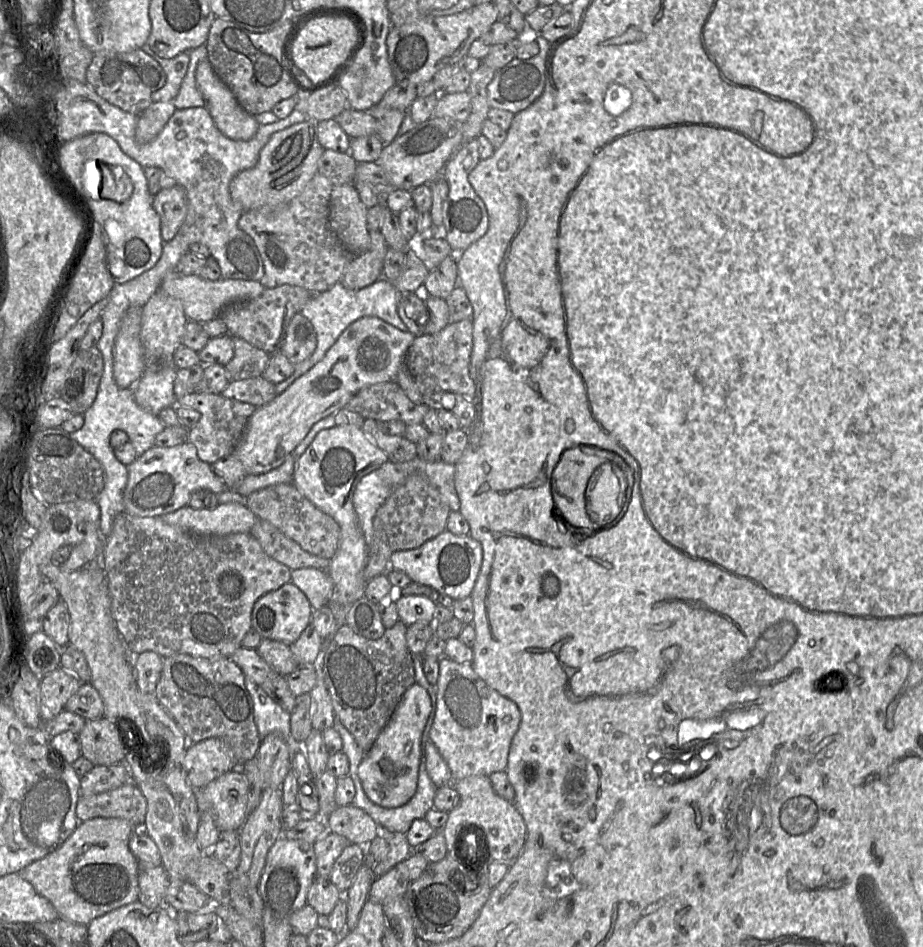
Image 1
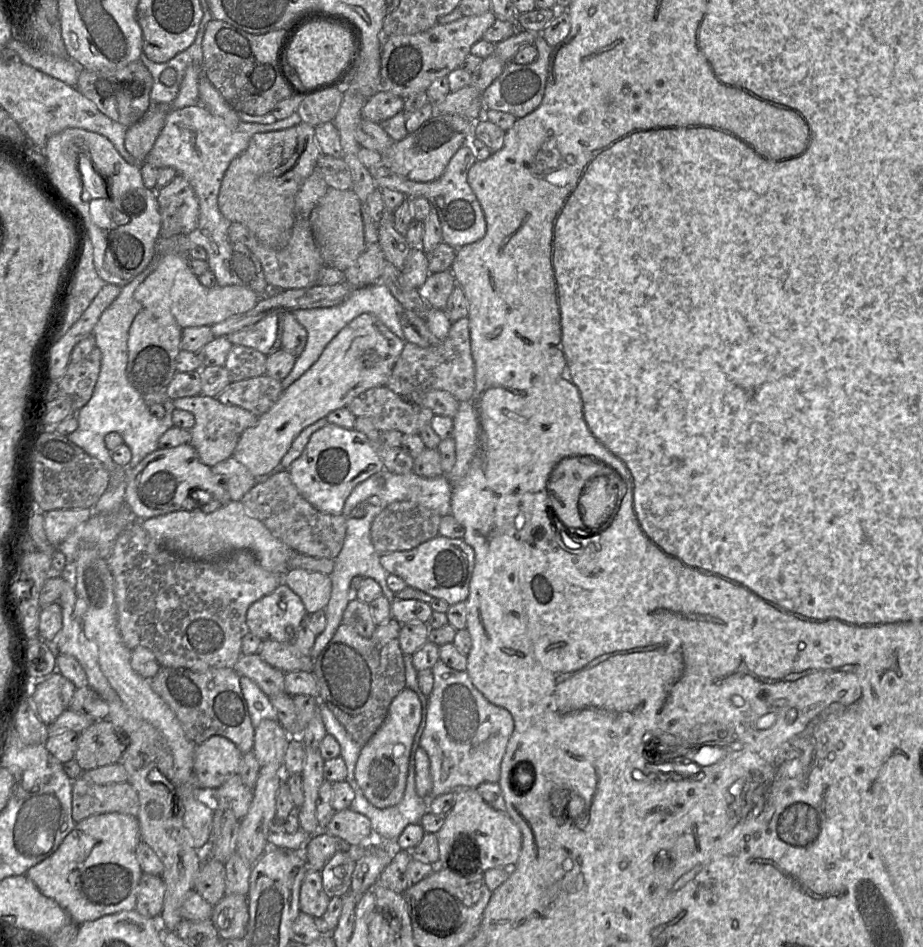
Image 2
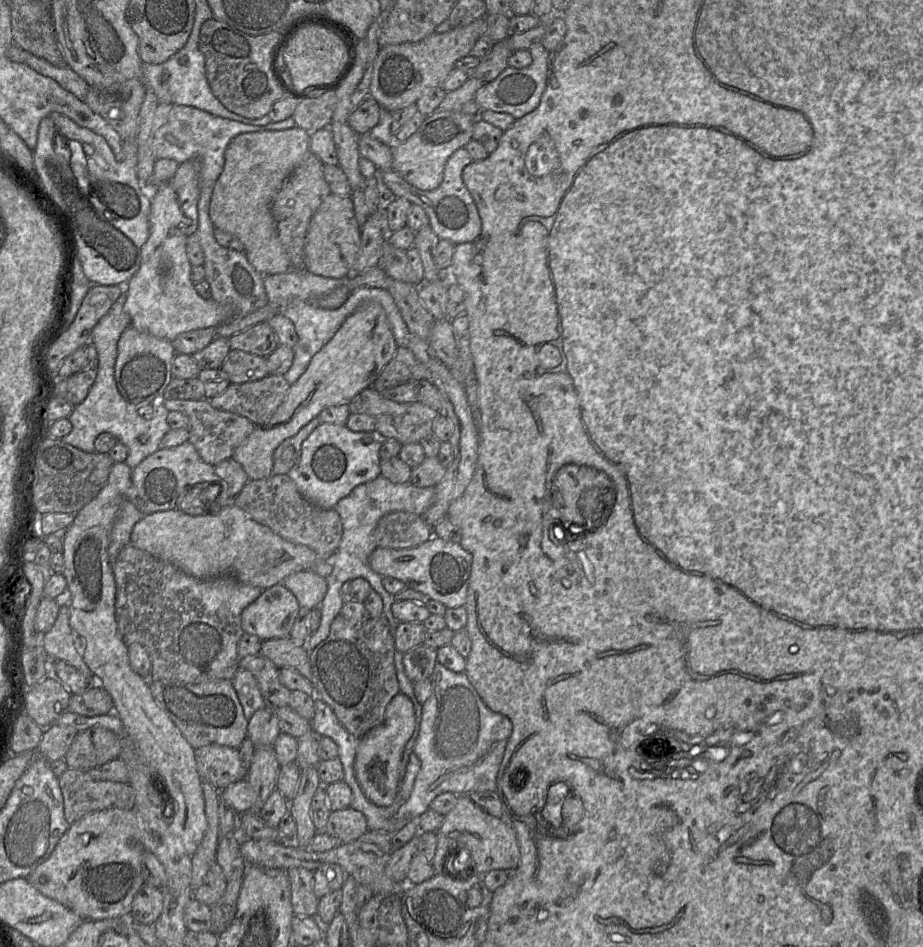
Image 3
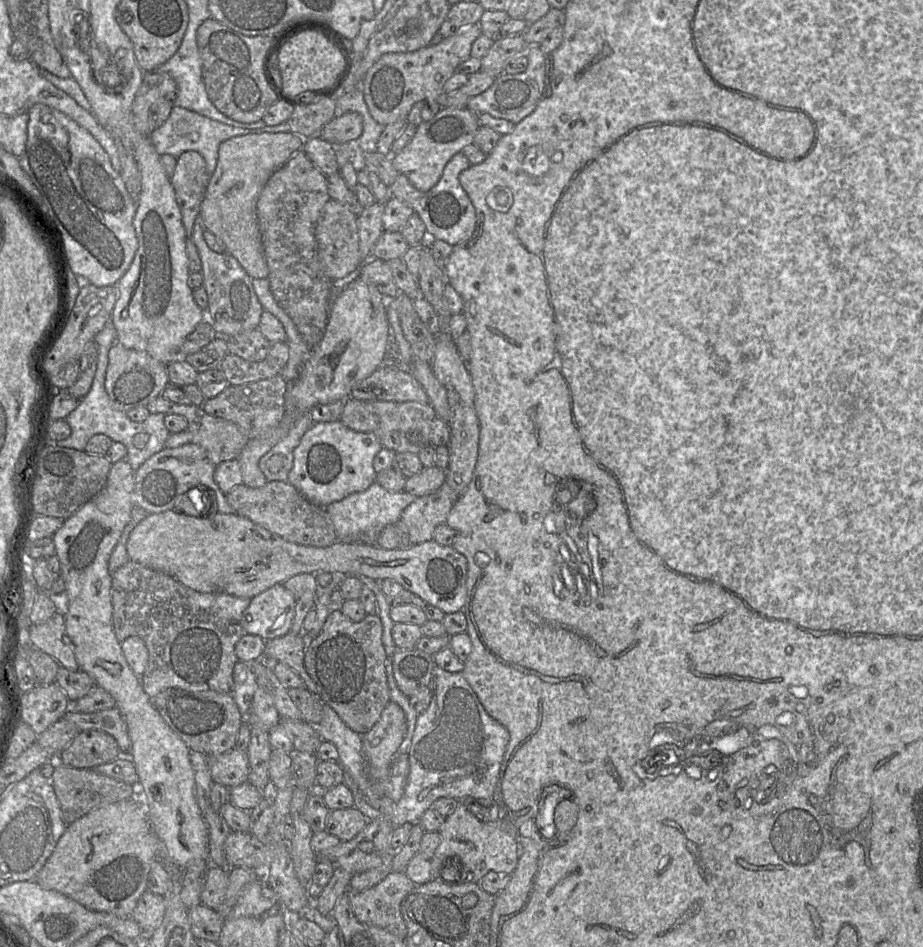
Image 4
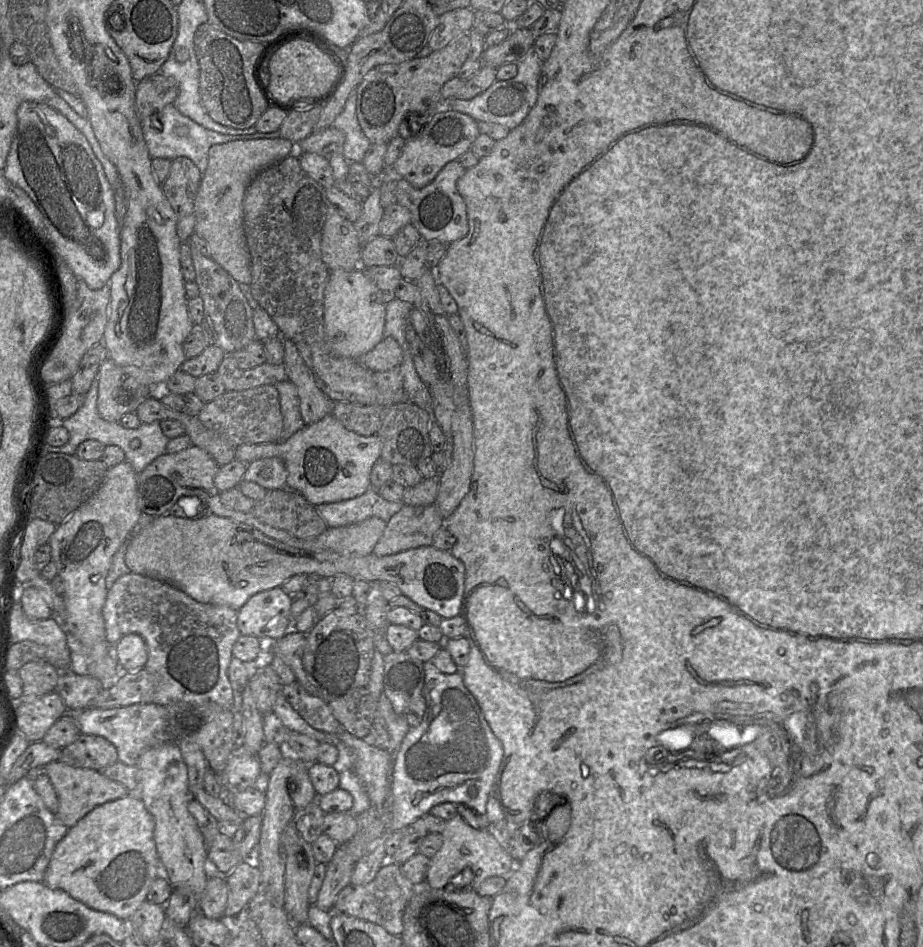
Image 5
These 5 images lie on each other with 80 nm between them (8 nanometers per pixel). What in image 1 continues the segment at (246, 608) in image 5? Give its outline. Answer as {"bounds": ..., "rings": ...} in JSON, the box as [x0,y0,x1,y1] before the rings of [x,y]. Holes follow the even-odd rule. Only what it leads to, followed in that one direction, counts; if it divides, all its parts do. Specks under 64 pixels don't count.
{"bounds":[251,581,313,643],"rings":[[[291,581],[280,588],[261,596],[254,604],[251,614],[251,625],[263,638],[294,643],[310,625],[313,608],[306,595]]]}

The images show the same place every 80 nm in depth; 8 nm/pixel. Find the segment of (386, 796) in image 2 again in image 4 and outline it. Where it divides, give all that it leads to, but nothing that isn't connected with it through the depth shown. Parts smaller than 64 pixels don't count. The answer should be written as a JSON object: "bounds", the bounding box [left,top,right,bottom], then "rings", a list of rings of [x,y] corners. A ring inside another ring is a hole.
{"bounds":[362,702,407,779],"rings":[[[389,702],[380,719],[362,736],[363,759],[370,777],[387,779],[392,759],[407,732],[404,710],[395,702]]]}

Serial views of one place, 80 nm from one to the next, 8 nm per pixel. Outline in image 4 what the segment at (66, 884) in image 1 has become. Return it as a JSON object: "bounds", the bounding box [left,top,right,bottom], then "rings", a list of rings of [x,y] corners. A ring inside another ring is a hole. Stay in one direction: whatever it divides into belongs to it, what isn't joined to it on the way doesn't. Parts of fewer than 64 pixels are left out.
{"bounds":[34,791,155,918],"rings":[[[135,791],[131,798],[94,809],[68,825],[34,881],[43,889],[59,892],[90,910],[128,918],[141,895],[148,890],[148,874],[155,859],[145,803]]]}

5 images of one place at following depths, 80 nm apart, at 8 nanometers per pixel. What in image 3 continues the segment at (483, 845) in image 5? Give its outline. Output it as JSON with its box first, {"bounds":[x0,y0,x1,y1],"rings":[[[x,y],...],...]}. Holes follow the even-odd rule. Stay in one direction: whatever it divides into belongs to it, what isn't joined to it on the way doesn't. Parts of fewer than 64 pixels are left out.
{"bounds":[431,795,520,877],"rings":[[[468,795],[458,796],[436,834],[437,848],[431,862],[435,874],[443,873],[447,866],[453,870],[471,866],[471,877],[474,874],[483,876],[495,869],[512,872],[519,865],[520,851],[514,829],[504,819],[486,813]]]}

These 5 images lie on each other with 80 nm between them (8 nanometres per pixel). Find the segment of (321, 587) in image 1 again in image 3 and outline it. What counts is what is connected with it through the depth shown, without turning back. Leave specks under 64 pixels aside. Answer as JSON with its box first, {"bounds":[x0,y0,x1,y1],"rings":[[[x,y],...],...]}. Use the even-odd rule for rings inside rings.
{"bounds":[281,570,327,610],"rings":[[[312,570],[290,574],[281,584],[296,597],[300,608],[309,610],[320,606],[327,591],[326,578],[320,577]]]}

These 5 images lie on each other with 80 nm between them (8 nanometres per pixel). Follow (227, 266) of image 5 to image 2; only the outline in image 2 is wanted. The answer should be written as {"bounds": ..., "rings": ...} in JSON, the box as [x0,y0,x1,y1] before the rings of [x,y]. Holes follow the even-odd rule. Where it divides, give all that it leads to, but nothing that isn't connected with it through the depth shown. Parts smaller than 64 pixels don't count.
{"bounds":[218,122,321,249],"rings":[[[304,122],[284,130],[254,134],[246,150],[230,162],[223,176],[218,194],[221,214],[232,223],[245,225],[264,245],[273,249],[285,247],[296,219],[295,196],[305,179],[314,171],[321,155],[315,139],[315,127]]]}

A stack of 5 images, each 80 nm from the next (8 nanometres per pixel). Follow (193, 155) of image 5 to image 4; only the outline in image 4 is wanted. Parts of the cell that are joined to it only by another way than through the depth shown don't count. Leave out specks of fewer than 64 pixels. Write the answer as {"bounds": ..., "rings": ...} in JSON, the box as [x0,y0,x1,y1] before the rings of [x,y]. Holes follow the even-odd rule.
{"bounds":[149,106,290,175],"rings":[[[173,106],[167,120],[149,135],[149,140],[159,155],[169,154],[178,158],[186,151],[198,152],[206,163],[208,174],[211,175],[216,169],[218,148],[223,141],[245,134],[260,134],[264,132],[279,133],[289,131],[290,125],[287,121],[279,125],[266,125],[262,128],[255,129],[237,128],[212,120],[185,108]]]}

